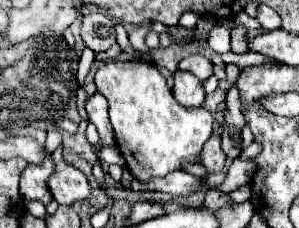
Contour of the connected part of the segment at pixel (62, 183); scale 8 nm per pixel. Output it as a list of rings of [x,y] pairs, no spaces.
[[[59,146],[52,157],[57,161],[57,171],[49,179],[49,187],[53,193],[53,199],[61,205],[71,205],[75,201],[87,201],[91,197],[91,185],[79,169],[65,163],[61,157],[62,146]]]

